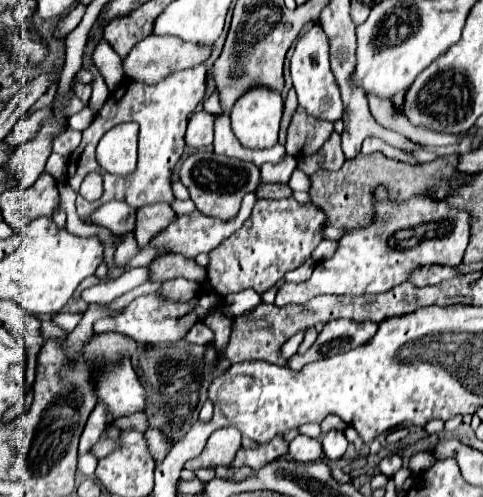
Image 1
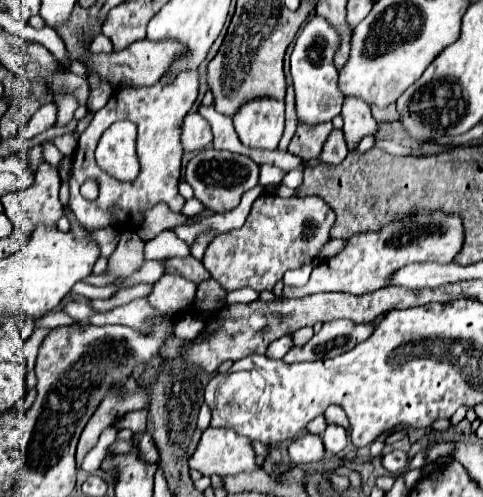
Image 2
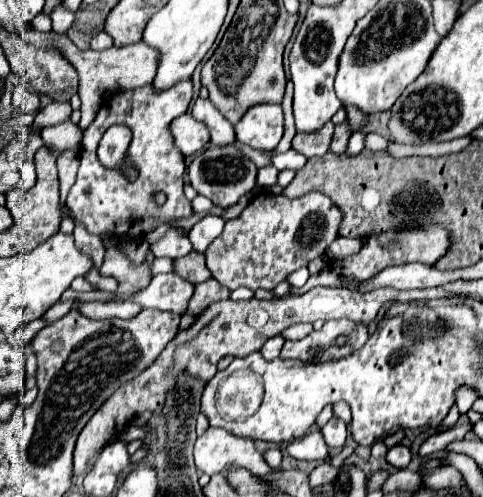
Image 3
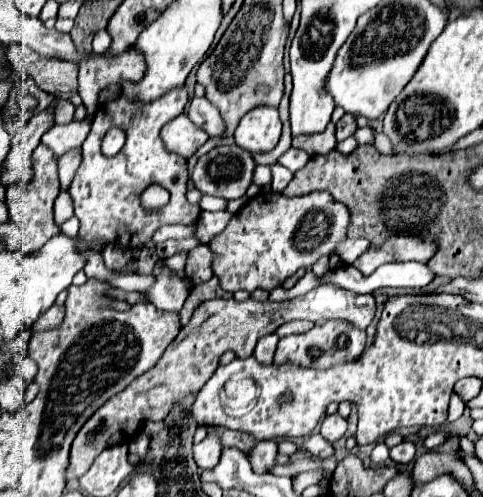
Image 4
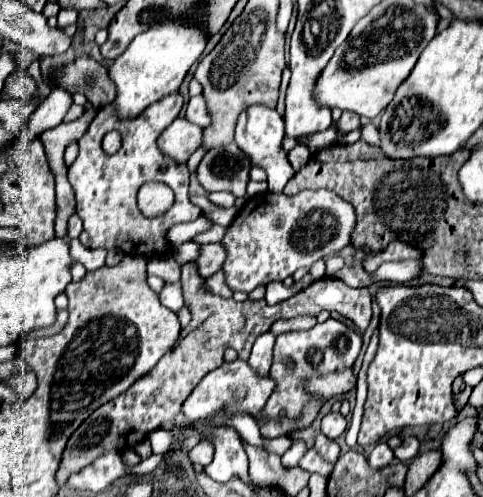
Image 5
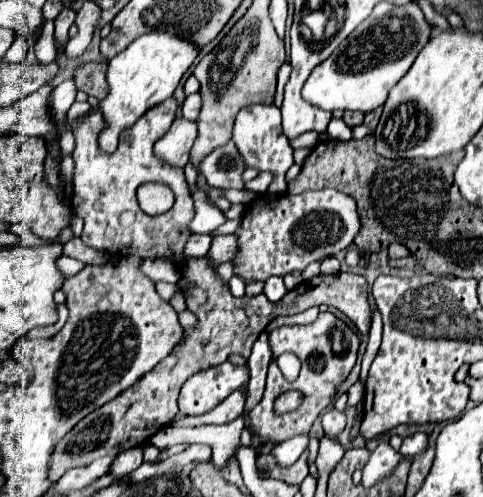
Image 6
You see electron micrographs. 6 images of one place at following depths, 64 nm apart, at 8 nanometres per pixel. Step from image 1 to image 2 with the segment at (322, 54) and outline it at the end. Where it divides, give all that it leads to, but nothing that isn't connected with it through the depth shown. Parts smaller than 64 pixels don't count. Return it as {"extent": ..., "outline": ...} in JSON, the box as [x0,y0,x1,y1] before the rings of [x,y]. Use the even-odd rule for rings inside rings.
{"extent":[290,16,344,124],"outline":[[[312,16],[310,22],[306,22],[304,30],[298,34],[290,56],[290,72],[296,90],[298,120],[304,120],[304,124],[328,122],[340,114],[344,96],[340,94],[338,72],[332,64],[334,52],[336,52],[336,32],[332,32],[332,28],[324,18]]]}

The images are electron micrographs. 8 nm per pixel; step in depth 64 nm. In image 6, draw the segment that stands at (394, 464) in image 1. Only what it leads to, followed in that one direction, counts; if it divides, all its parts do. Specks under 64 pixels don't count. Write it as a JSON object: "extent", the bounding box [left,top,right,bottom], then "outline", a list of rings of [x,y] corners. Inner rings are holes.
{"extent":[398,432,428,458],"outline":[[[418,432],[418,434],[412,434],[412,436],[404,438],[404,442],[402,442],[398,452],[404,458],[414,458],[414,456],[418,456],[418,454],[422,454],[426,450],[426,444],[428,444],[428,436]]]}

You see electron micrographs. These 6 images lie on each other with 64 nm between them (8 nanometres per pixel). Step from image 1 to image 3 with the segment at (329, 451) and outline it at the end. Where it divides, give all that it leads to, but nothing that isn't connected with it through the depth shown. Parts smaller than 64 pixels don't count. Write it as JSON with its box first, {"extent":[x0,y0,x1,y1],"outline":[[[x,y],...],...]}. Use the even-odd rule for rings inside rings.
{"extent":[322,418,348,448],"outline":[[[330,418],[328,424],[322,428],[322,436],[324,436],[324,442],[328,444],[328,448],[342,448],[346,442],[346,436],[348,436],[348,428],[344,422]]]}

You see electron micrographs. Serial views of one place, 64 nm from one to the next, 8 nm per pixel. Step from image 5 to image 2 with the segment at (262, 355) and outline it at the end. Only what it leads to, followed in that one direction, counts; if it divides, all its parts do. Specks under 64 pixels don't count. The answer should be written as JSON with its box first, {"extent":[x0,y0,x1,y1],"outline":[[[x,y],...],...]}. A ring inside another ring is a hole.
{"extent":[268,336,294,358],"outline":[[[284,336],[284,338],[280,338],[280,340],[274,340],[272,342],[272,348],[268,348],[268,358],[284,358],[286,356],[286,352],[290,350],[294,346],[294,342],[292,342],[292,336]]]}

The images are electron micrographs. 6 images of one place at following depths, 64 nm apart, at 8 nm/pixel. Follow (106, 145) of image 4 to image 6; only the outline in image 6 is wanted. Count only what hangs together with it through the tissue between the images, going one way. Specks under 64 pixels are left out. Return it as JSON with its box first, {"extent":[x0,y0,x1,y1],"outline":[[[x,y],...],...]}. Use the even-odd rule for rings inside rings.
{"extent":[98,30,200,152],"outline":[[[154,30],[138,36],[124,52],[120,52],[116,58],[108,62],[106,80],[110,92],[98,106],[98,110],[104,114],[108,122],[108,128],[98,138],[104,152],[116,152],[120,132],[124,128],[130,128],[148,108],[164,102],[174,94],[178,82],[182,80],[184,72],[192,66],[198,52],[200,48],[194,42],[178,38],[176,34]]]}

